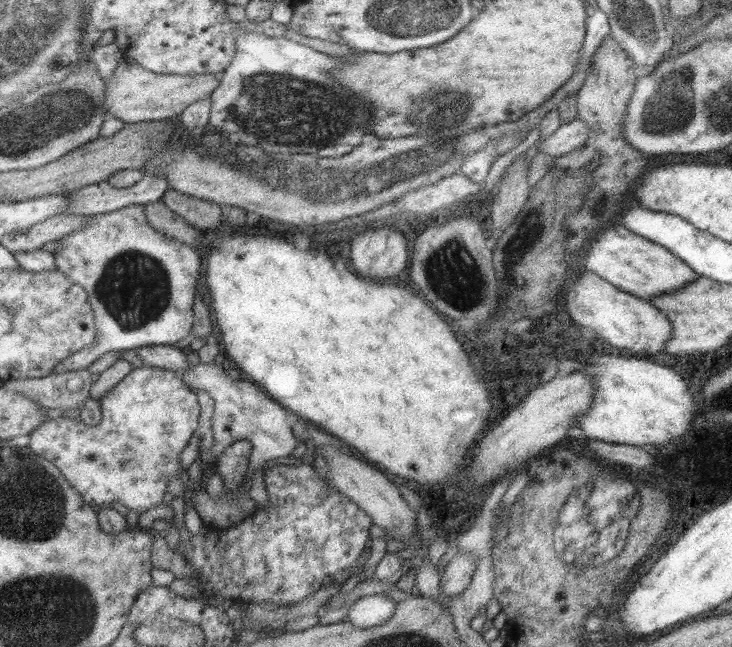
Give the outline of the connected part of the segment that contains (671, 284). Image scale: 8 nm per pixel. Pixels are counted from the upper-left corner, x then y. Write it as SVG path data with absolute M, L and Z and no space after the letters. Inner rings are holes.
M617 222L605 232L599 232L599 236L591 238L587 254L579 261L578 271L582 270L591 271L623 292L646 301L653 296L675 292L698 276L667 249L636 235Z

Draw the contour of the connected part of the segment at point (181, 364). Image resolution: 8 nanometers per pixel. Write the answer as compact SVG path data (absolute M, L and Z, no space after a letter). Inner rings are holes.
M151 345L139 347L135 350L143 366L156 367L159 369L177 372L181 374L190 370L185 357L188 350L182 350L174 345Z

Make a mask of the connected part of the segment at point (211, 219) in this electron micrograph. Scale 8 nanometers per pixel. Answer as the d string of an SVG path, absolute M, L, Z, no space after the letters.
M169 188L163 192L160 200L171 211L183 218L185 223L204 233L214 233L223 225L219 205L209 200L184 195Z

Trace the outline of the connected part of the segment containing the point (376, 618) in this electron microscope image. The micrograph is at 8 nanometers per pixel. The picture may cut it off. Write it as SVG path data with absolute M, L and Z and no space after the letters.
M382 594L361 596L359 600L347 606L345 621L351 623L351 627L357 628L369 628L383 624L395 610L395 604L393 599Z

